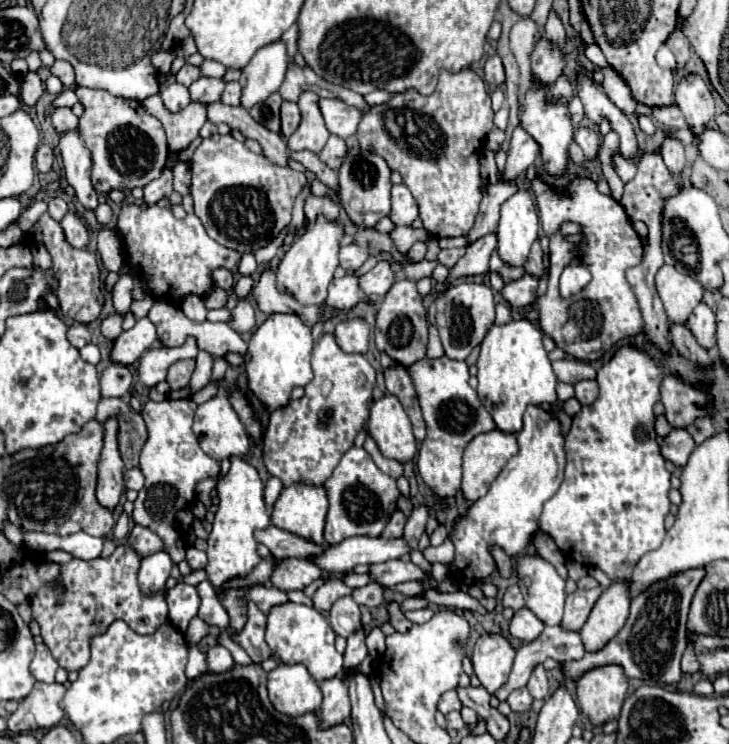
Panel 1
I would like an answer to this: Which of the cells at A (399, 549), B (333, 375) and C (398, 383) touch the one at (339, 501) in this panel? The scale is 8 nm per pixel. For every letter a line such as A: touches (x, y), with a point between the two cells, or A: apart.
A: touches (353, 536)
B: touches (335, 466)
C: apart

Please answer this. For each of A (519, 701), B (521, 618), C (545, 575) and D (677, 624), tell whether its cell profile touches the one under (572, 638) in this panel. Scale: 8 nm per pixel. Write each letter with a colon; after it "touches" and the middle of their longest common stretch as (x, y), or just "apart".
A: touches (513, 690)
B: touches (537, 636)
C: touches (552, 625)
D: touches (574, 660)

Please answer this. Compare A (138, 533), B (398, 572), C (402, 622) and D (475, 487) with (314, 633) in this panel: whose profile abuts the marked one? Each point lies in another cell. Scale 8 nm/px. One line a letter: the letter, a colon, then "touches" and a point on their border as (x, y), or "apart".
A: apart
B: apart
C: apart
D: apart

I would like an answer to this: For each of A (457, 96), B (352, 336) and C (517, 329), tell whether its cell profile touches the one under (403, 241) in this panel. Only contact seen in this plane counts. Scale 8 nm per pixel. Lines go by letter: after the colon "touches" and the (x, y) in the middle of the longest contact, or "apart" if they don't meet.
A: touches (427, 230)
B: apart
C: apart

